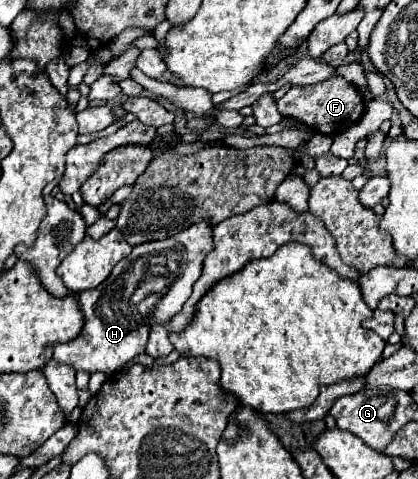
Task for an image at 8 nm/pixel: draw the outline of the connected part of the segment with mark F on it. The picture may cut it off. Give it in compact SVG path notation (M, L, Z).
M340 75L328 77L326 81L320 81L314 85L292 87L276 103L276 107L286 119L298 119L300 123L314 127L314 131L324 133L324 135L338 135L338 133L346 131L350 125L354 125L364 115L364 109L366 109L362 93Z

